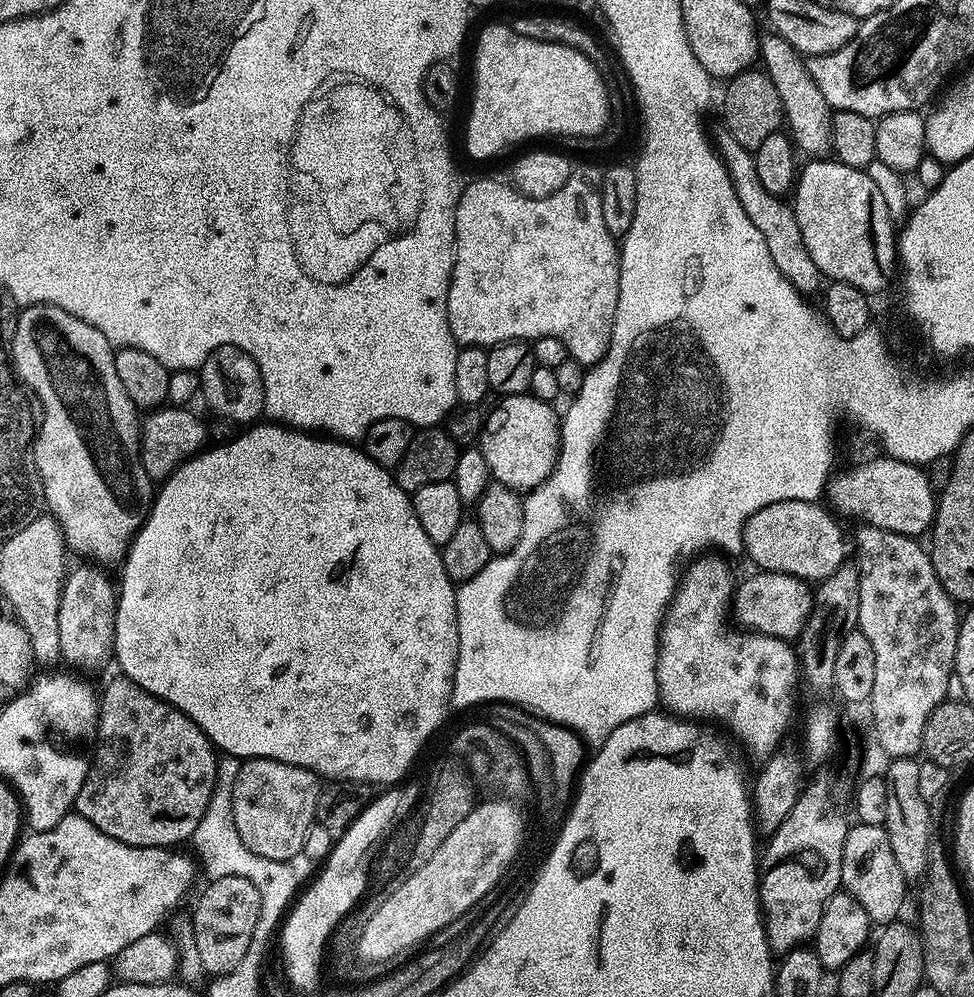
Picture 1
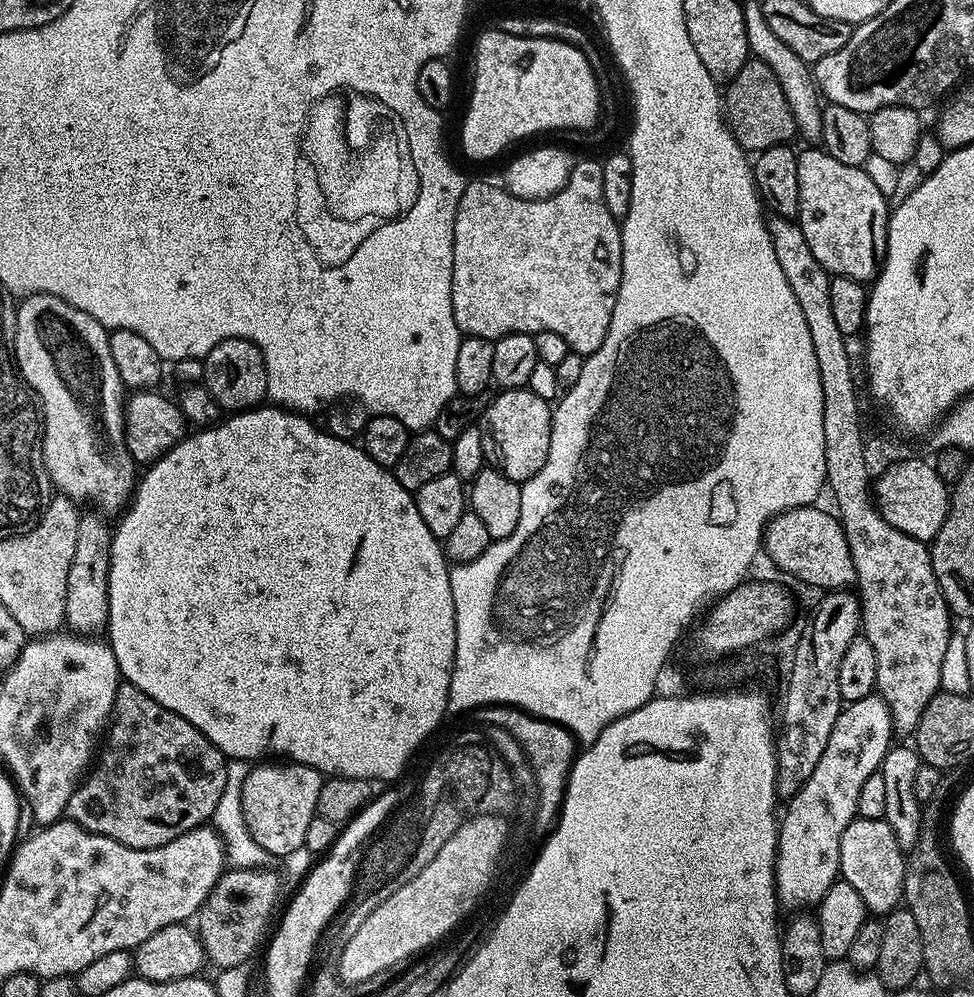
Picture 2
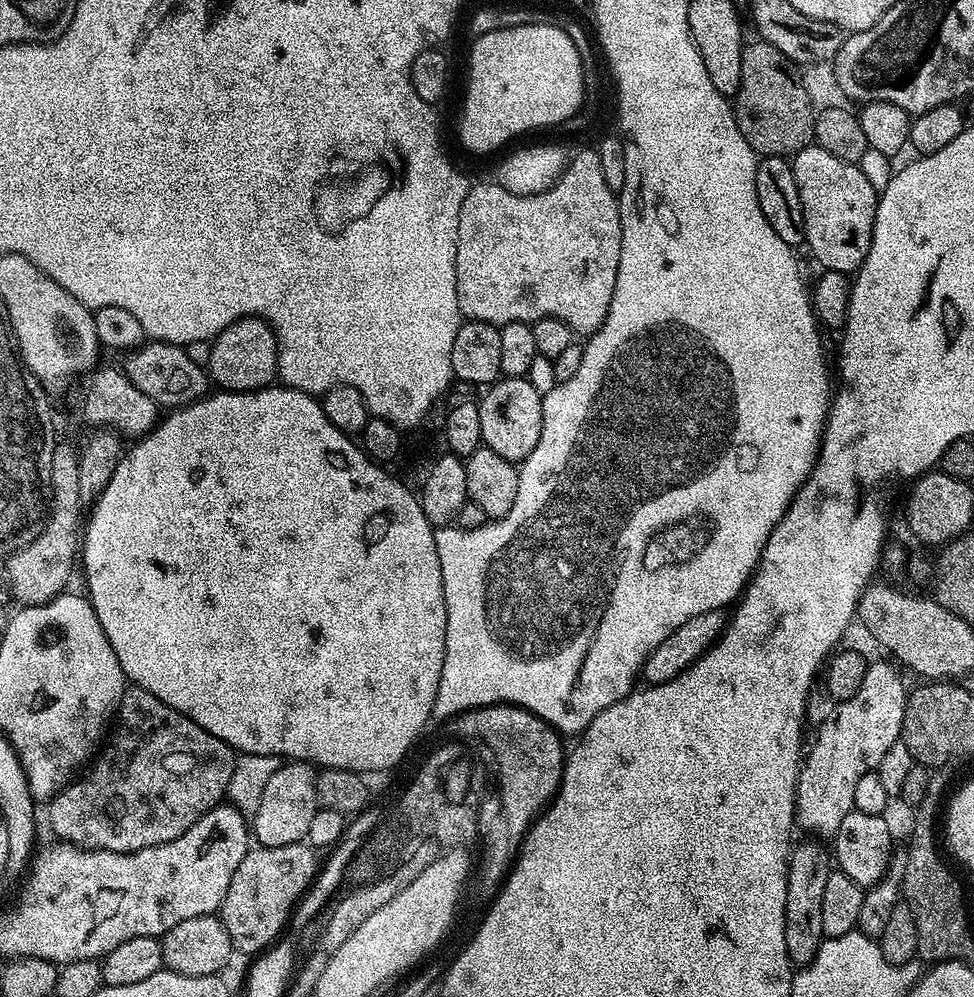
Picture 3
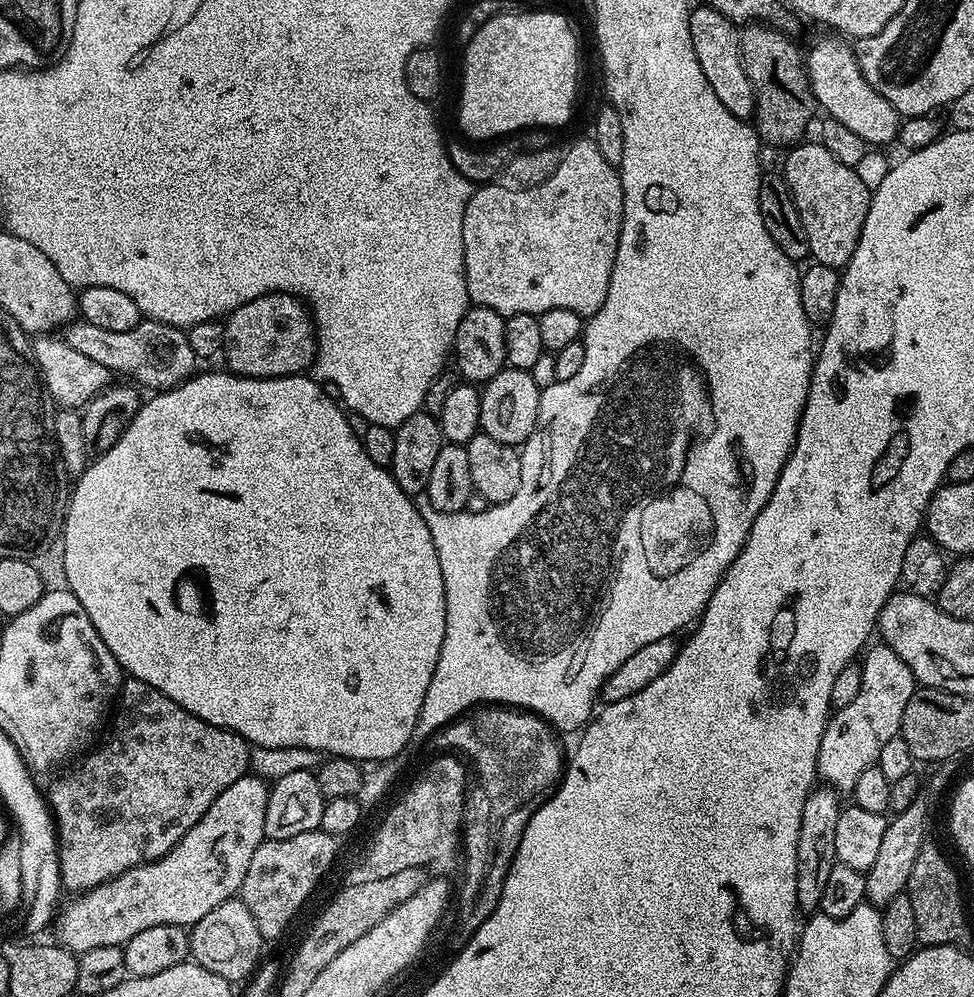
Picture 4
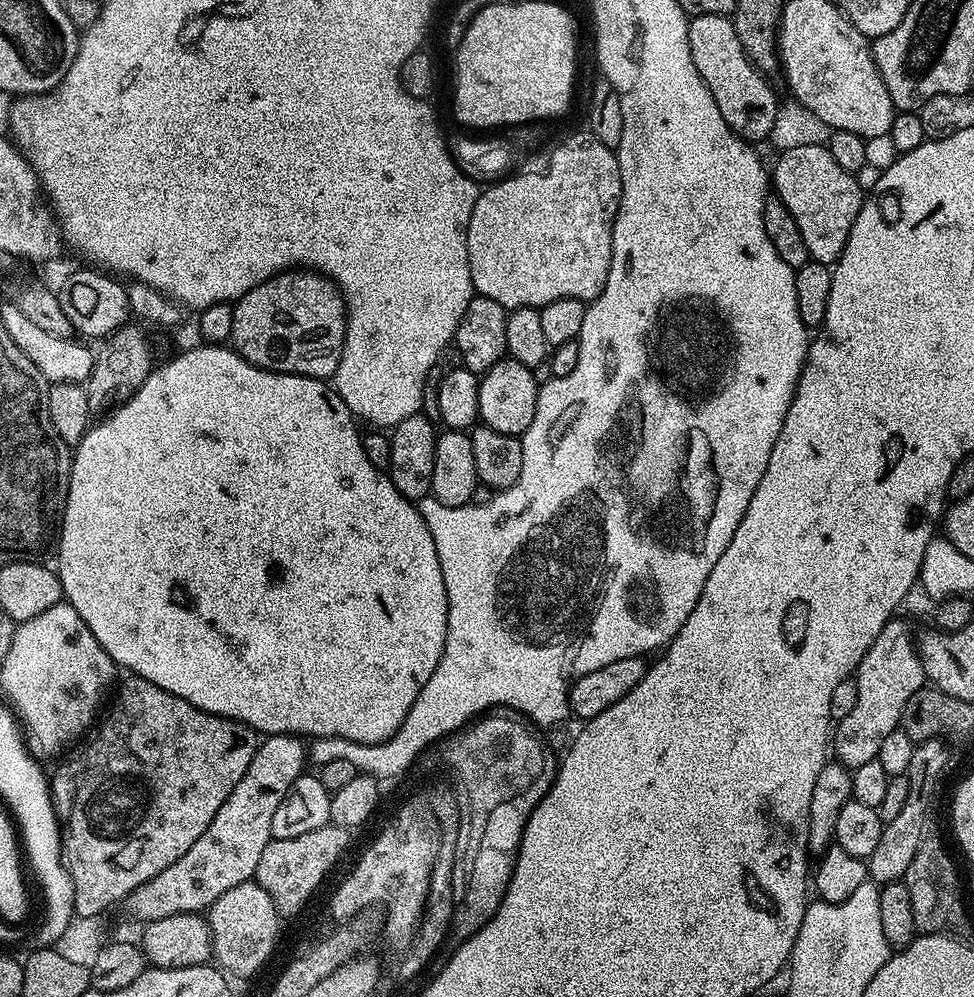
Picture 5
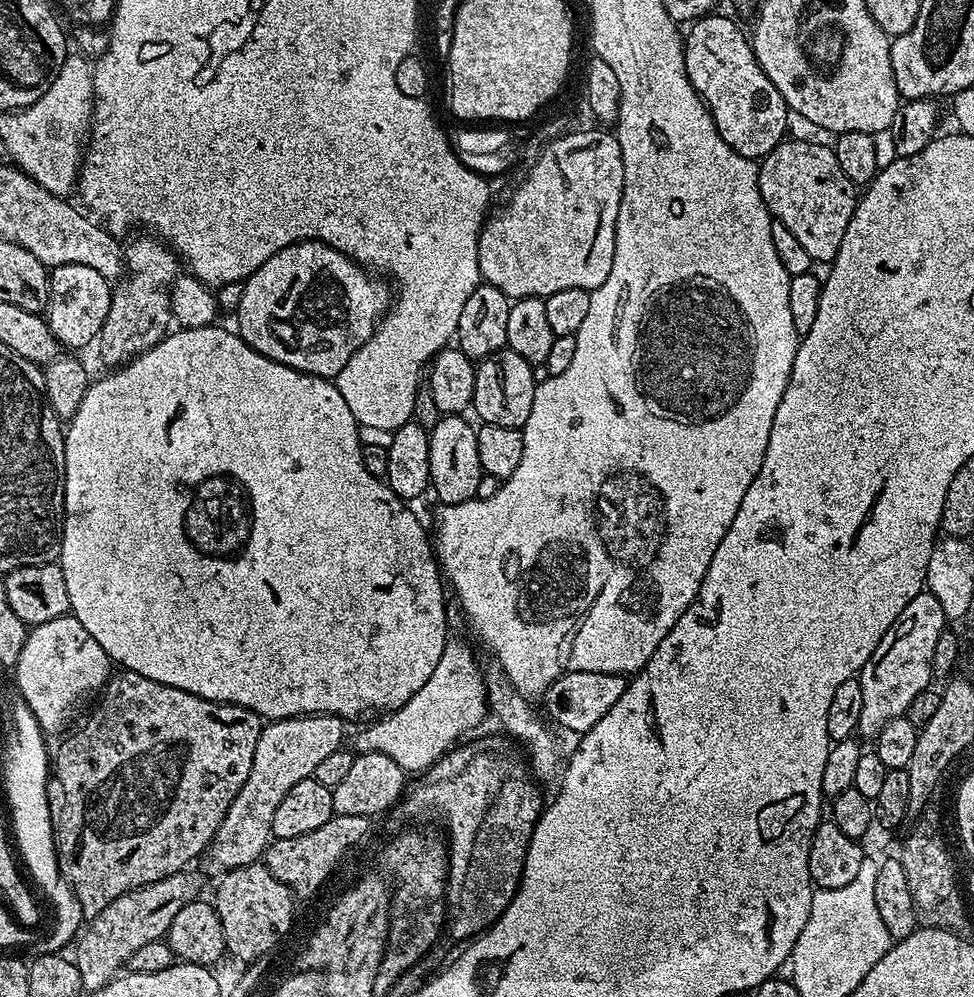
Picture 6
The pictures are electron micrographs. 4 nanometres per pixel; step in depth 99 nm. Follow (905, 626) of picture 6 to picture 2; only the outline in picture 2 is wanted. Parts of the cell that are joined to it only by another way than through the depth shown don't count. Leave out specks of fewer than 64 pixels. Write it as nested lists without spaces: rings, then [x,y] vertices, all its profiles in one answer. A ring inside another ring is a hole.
[[[873,694],[861,700],[845,703],[843,707],[841,707],[838,718],[834,722],[834,730],[830,730],[830,742],[826,742],[826,750],[822,750],[822,759],[819,760],[818,766],[814,766],[814,774],[810,774],[810,778],[806,778],[806,782],[802,787],[787,801],[788,813],[786,813],[785,816],[783,813],[782,819],[778,824],[778,842],[776,843],[776,899],[781,909],[811,909],[813,906],[819,905],[820,900],[826,894],[826,890],[830,890],[830,886],[836,883],[840,876],[840,847],[842,846],[842,834],[846,830],[846,826],[850,826],[850,822],[857,819],[858,813],[856,807],[858,806],[858,794],[862,791],[862,782],[866,782],[866,778],[870,778],[870,774],[880,771],[880,764],[886,758],[888,749],[893,747],[894,740],[892,740],[892,736],[894,737],[892,715],[886,706],[886,702],[880,695]]]

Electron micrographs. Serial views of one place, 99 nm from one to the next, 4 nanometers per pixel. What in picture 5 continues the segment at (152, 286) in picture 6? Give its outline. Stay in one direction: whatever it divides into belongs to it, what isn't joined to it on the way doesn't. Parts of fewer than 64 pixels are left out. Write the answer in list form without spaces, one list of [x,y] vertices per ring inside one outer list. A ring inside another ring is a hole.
[[[129,322],[123,328],[112,333],[103,341],[104,344],[94,356],[92,373],[88,375],[86,389],[89,398],[89,410],[92,414],[107,414],[117,406],[129,400],[146,382],[146,378],[152,373],[154,361],[152,361],[152,344],[144,337],[141,325]]]

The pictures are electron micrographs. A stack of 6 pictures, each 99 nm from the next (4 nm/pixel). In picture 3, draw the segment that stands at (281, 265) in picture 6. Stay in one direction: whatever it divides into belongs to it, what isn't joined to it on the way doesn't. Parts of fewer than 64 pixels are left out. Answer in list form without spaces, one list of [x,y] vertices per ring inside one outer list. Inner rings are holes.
[[[247,316],[222,330],[211,341],[210,362],[206,369],[209,377],[216,380],[225,392],[254,392],[269,387],[278,376],[278,354],[280,346],[276,334],[267,320],[258,316]]]

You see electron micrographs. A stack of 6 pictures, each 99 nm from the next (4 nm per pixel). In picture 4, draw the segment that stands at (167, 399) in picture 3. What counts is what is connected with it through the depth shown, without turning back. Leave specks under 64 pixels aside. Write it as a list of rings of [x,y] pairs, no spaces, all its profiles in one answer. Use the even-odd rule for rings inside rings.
[[[76,318],[63,329],[62,339],[78,350],[78,354],[86,354],[86,358],[106,366],[109,373],[121,372],[124,375],[121,377],[141,389],[149,388],[152,394],[179,388],[198,368],[187,331],[157,320],[141,319],[140,324],[130,330],[102,330],[102,326],[94,326],[83,318]]]

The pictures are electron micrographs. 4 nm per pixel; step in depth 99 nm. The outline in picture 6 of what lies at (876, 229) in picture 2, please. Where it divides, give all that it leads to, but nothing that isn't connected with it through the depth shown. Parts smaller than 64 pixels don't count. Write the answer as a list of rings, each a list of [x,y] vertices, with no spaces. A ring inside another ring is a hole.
[[[789,138],[781,140],[769,156],[759,161],[758,190],[773,221],[786,226],[786,230],[798,238],[799,245],[814,262],[835,260],[840,253],[842,237],[846,235],[846,226],[850,226],[850,218],[858,203],[858,188],[850,182],[850,178],[846,178],[846,174],[842,174],[842,166],[838,166],[838,158],[833,149]]]

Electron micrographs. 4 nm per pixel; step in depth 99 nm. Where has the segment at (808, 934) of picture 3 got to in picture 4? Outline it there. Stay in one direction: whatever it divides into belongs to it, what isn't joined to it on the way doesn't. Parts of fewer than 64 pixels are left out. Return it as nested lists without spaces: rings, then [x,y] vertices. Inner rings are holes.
[[[822,784],[815,787],[807,796],[806,804],[802,810],[801,829],[798,834],[797,851],[797,907],[804,913],[813,913],[820,905],[822,893],[826,890],[827,879],[836,859],[835,831],[838,826],[838,818],[842,801],[839,793],[828,785]]]

